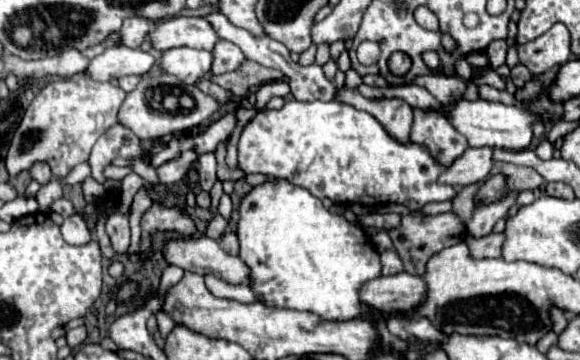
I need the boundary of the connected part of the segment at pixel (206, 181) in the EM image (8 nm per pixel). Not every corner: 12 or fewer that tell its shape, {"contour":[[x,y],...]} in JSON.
{"contour":[[215,154],[199,156],[199,186],[209,192],[217,182]]}

